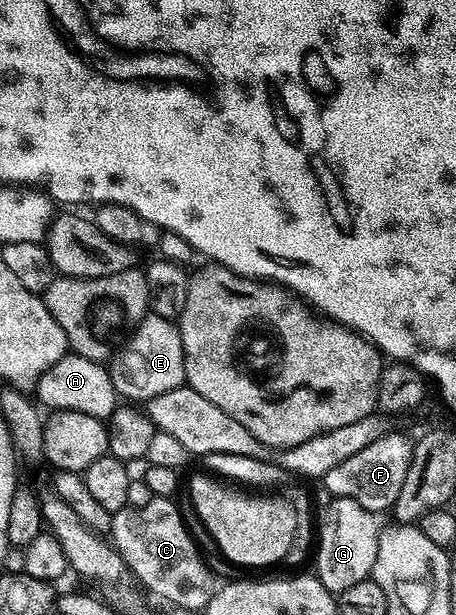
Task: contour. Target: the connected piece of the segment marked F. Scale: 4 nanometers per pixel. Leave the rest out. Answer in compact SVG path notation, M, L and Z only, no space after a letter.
M391 431L383 435L383 439L375 439L375 443L370 443L363 447L363 451L351 455L351 459L339 463L339 467L331 467L323 479L323 485L333 497L355 499L355 503L367 507L373 513L384 514L384 509L392 510L396 497L403 488L403 479L412 463L413 448L412 440L408 441L403 434Z

